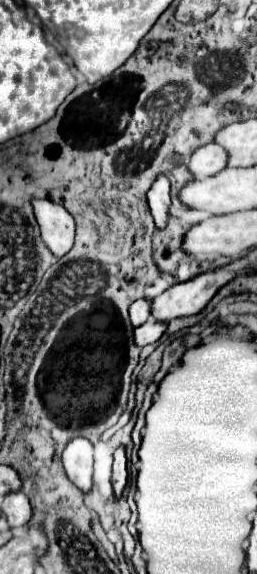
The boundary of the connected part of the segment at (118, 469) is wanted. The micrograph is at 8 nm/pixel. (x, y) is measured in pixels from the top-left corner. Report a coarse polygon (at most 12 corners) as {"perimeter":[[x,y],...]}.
{"perimeter":[[125,449],[113,455],[113,489],[117,499],[127,485]]}

